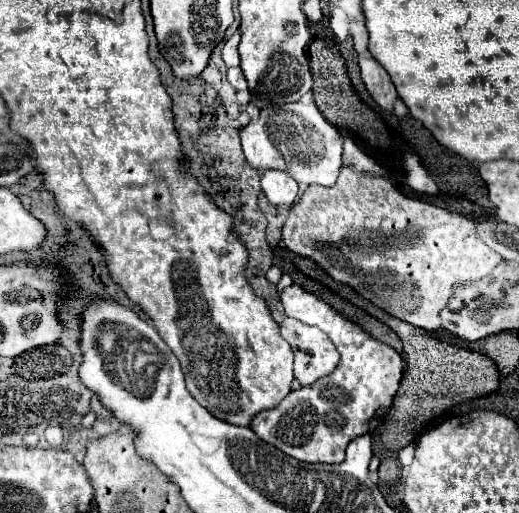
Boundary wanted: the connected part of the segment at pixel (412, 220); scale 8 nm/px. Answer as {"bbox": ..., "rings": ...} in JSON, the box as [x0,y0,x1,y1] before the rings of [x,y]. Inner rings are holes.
{"bbox":[283,164,503,330],"rings":[[[347,164],[341,167],[335,186],[325,188],[311,184],[289,208],[289,216],[283,224],[283,240],[289,250],[309,256],[337,282],[349,284],[387,314],[423,330],[441,328],[439,310],[447,306],[453,284],[483,278],[503,260],[495,254],[495,250],[477,240],[469,218],[415,198],[407,198],[395,190],[387,178],[357,172]]]}

